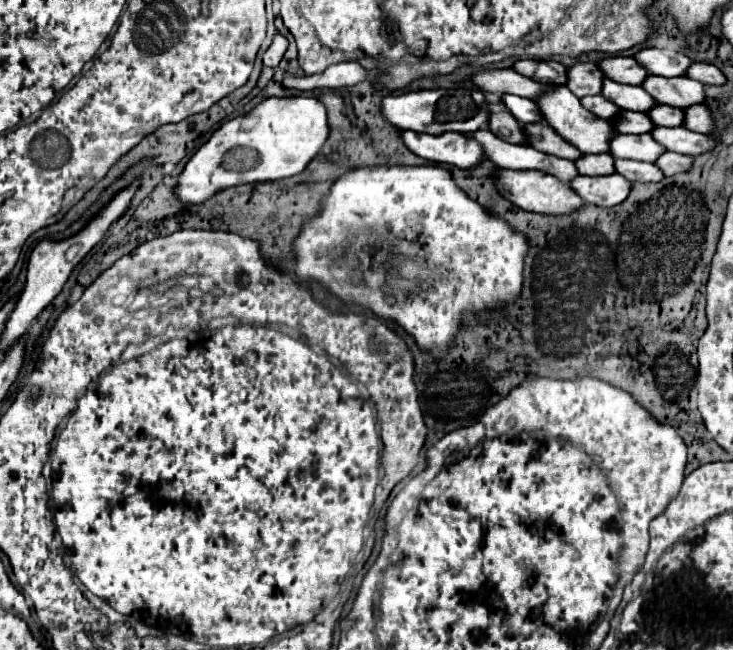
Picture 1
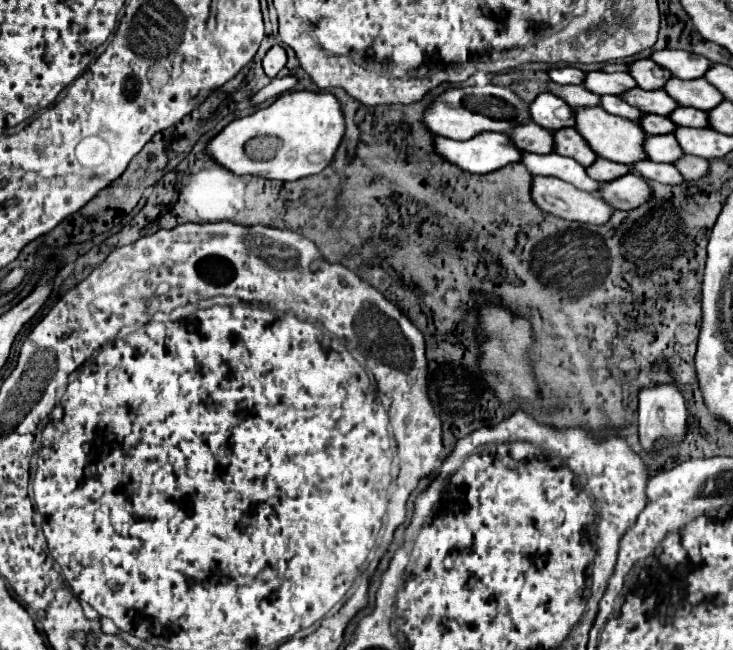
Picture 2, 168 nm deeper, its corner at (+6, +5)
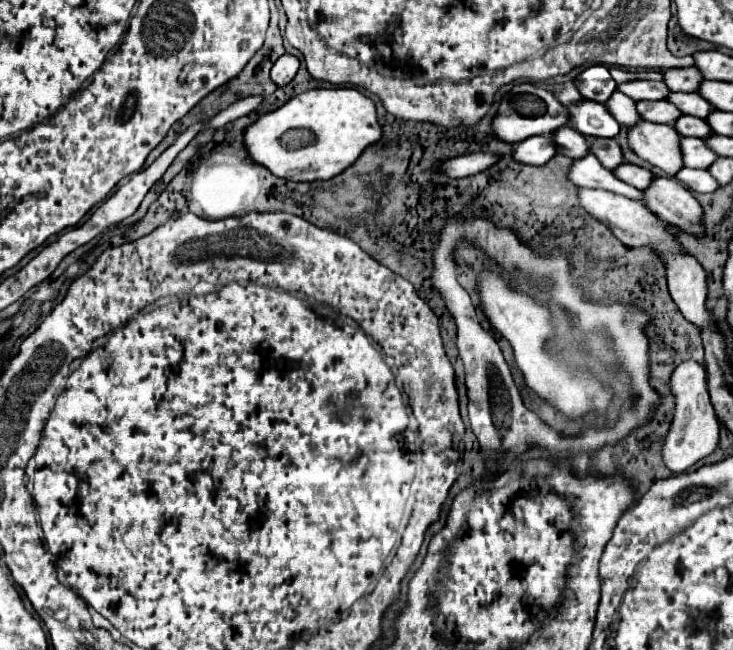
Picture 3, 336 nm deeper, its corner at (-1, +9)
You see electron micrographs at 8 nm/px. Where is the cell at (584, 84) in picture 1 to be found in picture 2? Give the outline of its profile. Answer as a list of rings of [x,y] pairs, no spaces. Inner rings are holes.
[[[588,72],[586,74],[586,82],[584,88],[588,88],[594,94],[612,94],[612,96],[620,96],[632,88],[636,88],[636,80],[632,80],[632,76],[624,74],[624,72],[614,72],[614,74],[606,74],[606,72]]]

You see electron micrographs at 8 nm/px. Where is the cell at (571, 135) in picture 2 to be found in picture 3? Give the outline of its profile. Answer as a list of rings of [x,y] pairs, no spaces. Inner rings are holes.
[[[589,136],[587,138],[587,144],[589,144],[589,152],[593,156],[597,156],[597,160],[613,170],[615,166],[619,166],[623,162],[623,156],[621,156],[621,148],[619,144],[611,138],[611,140],[599,140],[599,136]]]

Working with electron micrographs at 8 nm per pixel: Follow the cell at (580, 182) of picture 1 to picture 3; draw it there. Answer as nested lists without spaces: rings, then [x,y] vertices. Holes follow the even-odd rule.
[[[653,178],[643,190],[641,200],[655,216],[667,224],[685,228],[691,234],[701,232],[701,206],[677,178]]]

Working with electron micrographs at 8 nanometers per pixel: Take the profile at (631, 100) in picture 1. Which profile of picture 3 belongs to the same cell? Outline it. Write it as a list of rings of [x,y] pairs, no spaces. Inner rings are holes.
[[[671,92],[671,96],[667,96],[667,102],[675,104],[683,114],[689,116],[697,116],[697,118],[705,118],[713,106],[707,104],[707,100],[703,100],[699,94],[685,94],[685,92]]]

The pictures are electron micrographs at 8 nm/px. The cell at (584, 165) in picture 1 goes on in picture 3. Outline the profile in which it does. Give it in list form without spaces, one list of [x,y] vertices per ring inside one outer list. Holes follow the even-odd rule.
[[[619,164],[619,168],[613,168],[615,176],[619,176],[619,180],[643,190],[643,186],[649,186],[653,174],[647,168],[635,166],[635,164]]]

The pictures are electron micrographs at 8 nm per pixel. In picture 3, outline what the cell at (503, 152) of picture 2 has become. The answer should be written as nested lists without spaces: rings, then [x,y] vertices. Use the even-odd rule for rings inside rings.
[[[531,136],[531,140],[521,140],[519,144],[511,144],[511,158],[519,164],[545,164],[553,158],[555,144],[549,136]]]

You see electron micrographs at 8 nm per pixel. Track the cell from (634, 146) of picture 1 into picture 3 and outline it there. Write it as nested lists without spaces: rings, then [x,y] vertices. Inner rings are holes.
[[[679,138],[679,148],[683,164],[689,168],[709,168],[717,158],[717,154],[713,154],[701,138]]]

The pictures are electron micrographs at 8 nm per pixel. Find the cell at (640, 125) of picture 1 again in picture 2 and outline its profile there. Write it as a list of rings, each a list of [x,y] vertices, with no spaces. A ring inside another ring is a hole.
[[[646,114],[644,120],[640,120],[640,126],[652,136],[652,134],[672,134],[676,130],[676,124],[666,118],[666,116],[656,116],[656,114]]]

